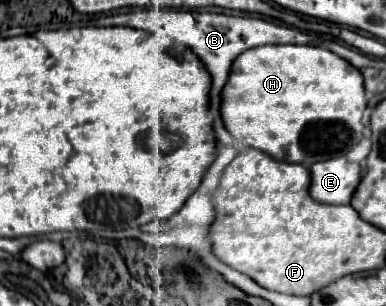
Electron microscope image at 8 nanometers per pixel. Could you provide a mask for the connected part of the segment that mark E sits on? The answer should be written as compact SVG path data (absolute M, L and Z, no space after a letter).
M344 157L310 165L310 195L318 203L332 205L350 203L358 181L360 181L358 163L350 163Z

